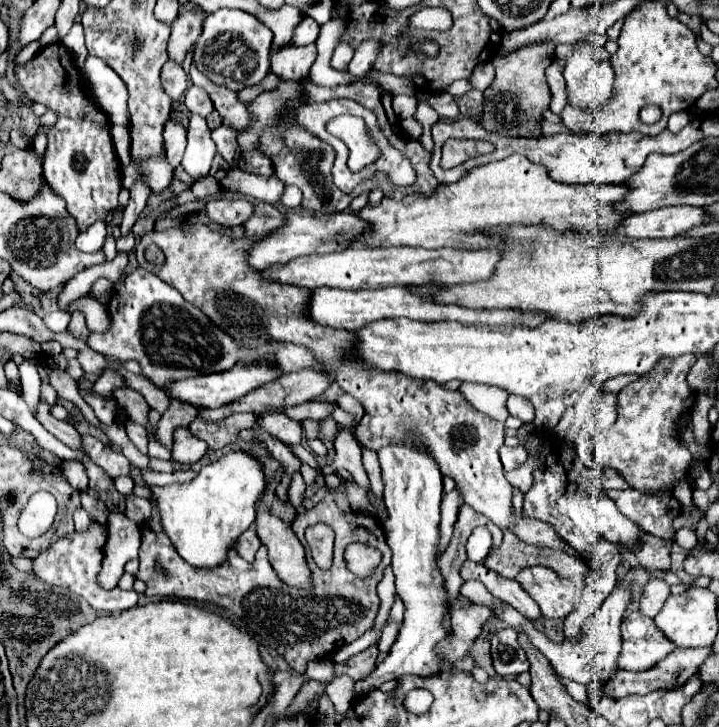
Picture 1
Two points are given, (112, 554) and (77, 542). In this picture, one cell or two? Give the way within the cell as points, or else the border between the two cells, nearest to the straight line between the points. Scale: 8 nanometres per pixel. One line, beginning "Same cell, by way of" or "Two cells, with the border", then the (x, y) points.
Two cells, with the border (106, 528), (107, 539), (103, 547), (101, 569), (96, 579), (98, 585), (103, 590), (109, 591), (117, 588)

